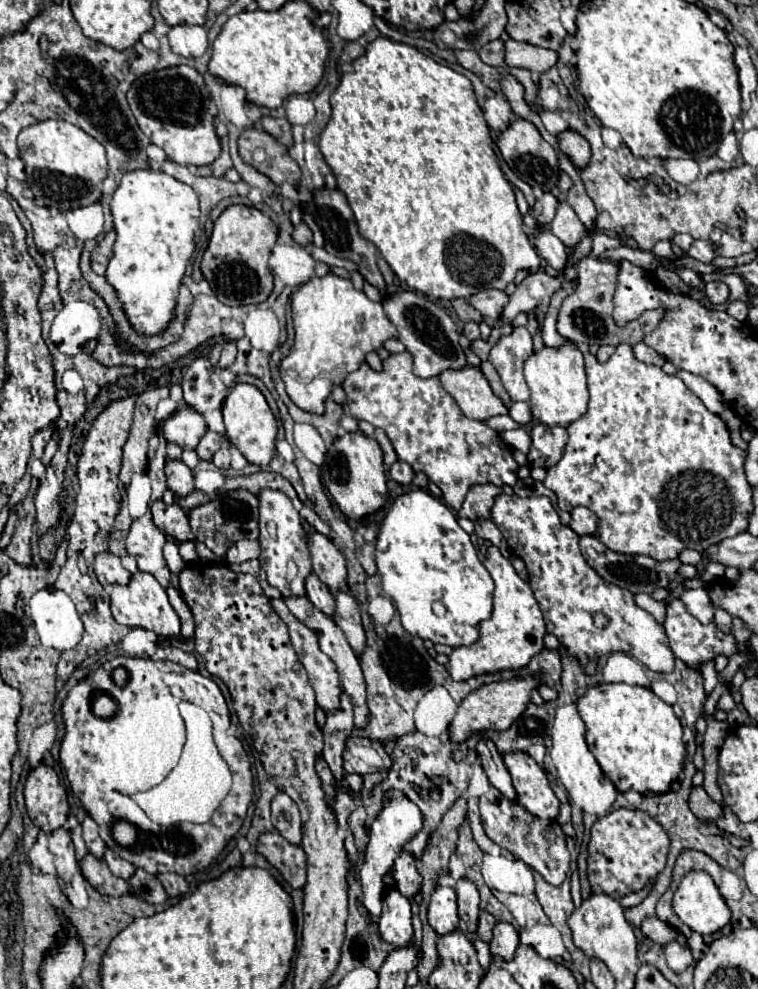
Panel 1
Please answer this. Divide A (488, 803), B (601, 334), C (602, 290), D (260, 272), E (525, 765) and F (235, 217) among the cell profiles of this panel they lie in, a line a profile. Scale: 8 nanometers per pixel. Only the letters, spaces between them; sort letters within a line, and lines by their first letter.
A
B C
D F
E

